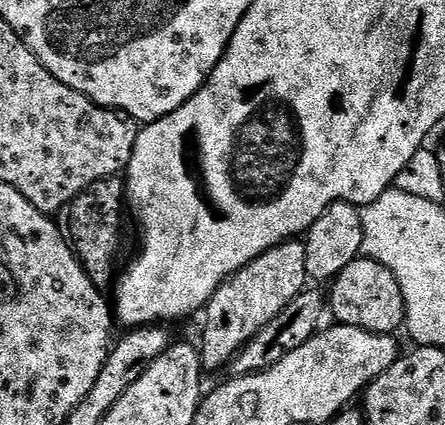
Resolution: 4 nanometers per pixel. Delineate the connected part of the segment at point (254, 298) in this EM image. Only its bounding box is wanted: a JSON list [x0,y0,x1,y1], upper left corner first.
[198,239,309,372]

